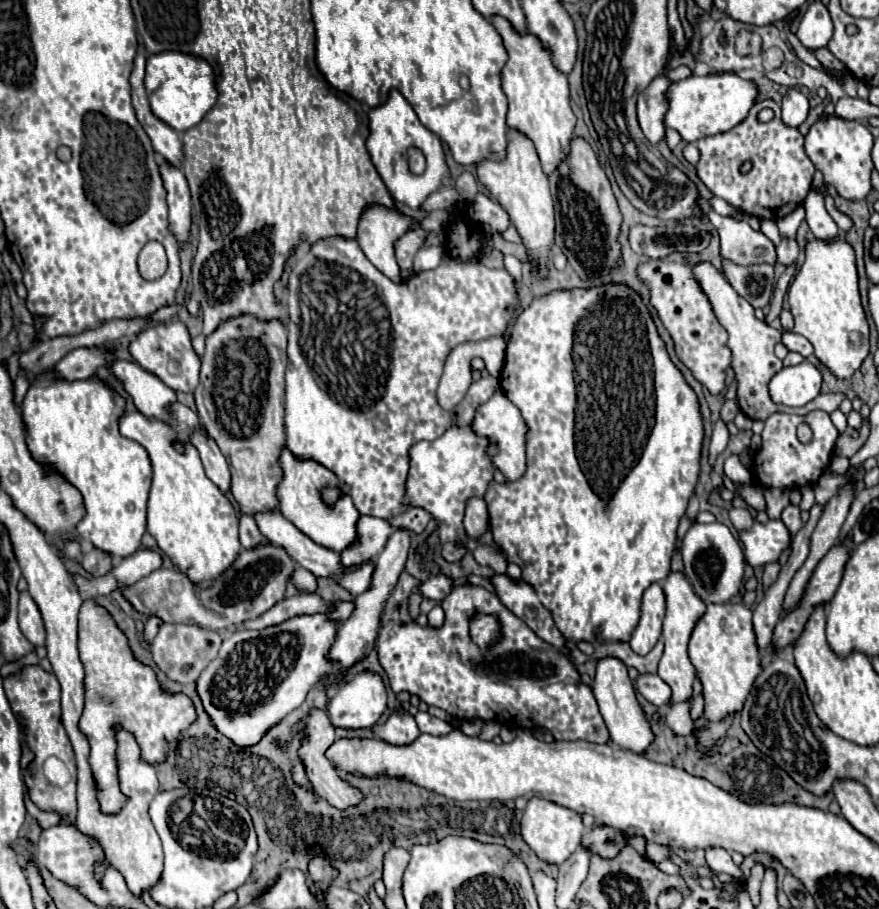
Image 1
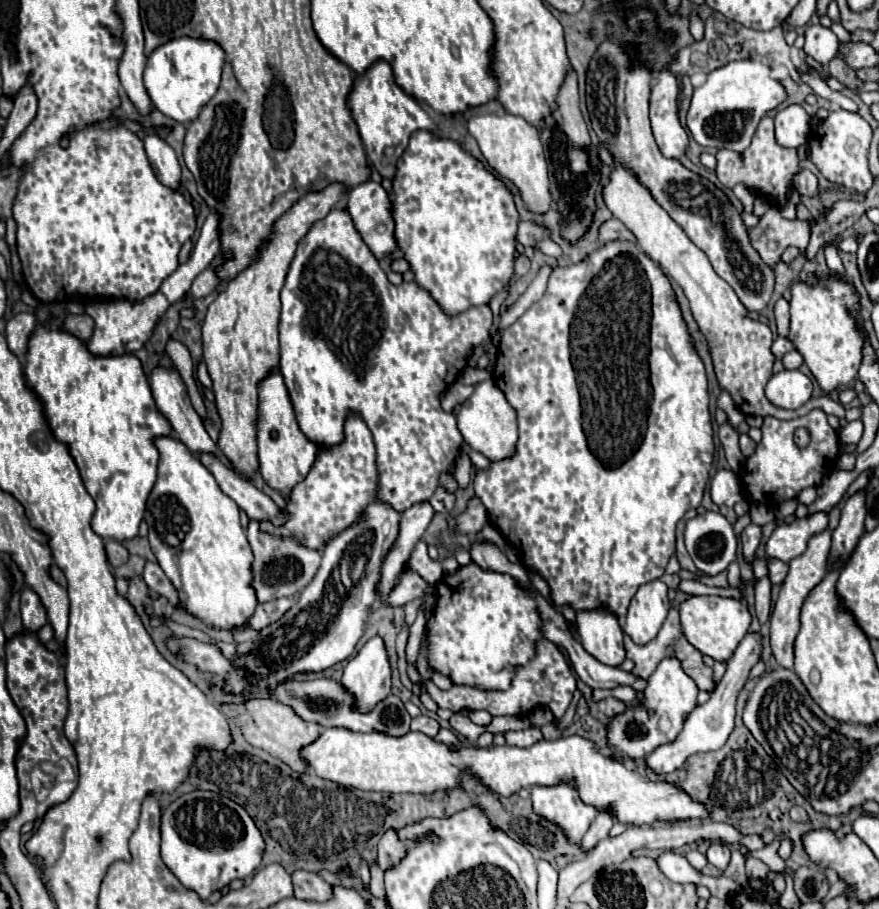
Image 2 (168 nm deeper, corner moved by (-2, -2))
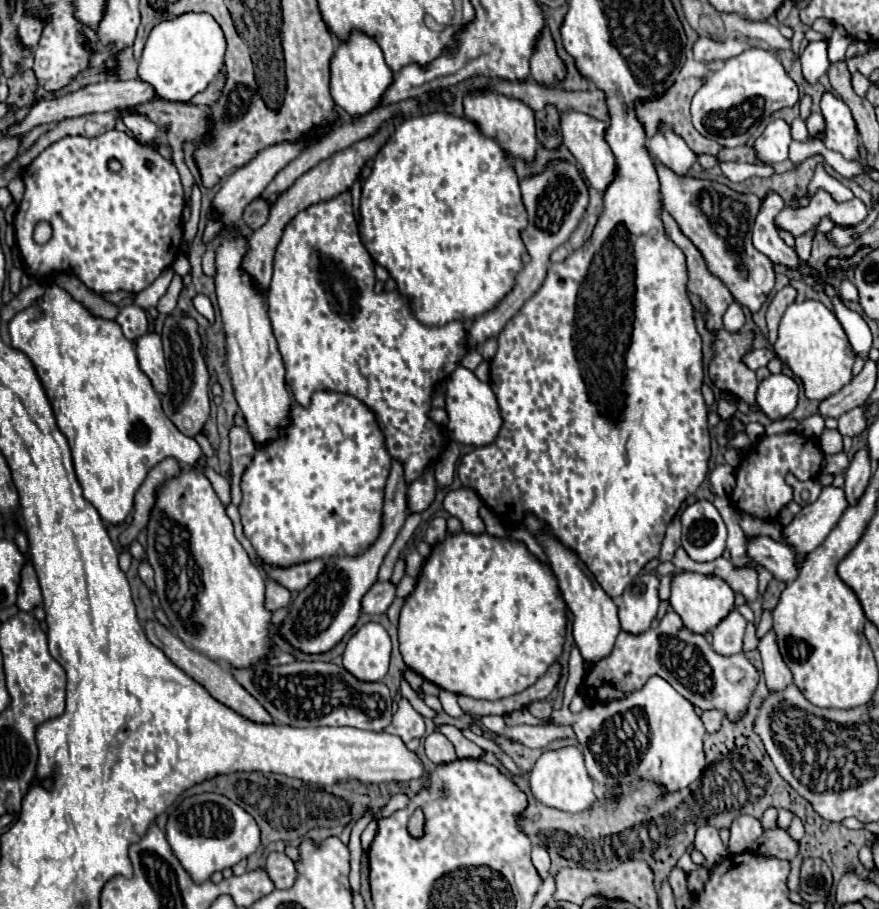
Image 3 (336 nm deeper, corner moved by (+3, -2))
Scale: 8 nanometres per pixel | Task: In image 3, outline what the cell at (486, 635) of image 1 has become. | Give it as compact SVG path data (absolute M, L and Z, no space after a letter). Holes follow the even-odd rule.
M461 532L457 536L447 536L445 542L441 546L435 546L431 556L427 558L423 572L419 576L419 582L417 582L415 590L411 592L411 596L405 600L405 606L399 616L399 648L401 648L405 664L411 670L415 670L419 676L423 676L425 680L429 680L449 692L455 692L455 694L465 694L465 696L479 698L479 700L499 700L499 698L513 696L517 692L523 692L525 688L529 688L561 656L563 642L565 642L565 624L567 624L565 602L559 594L557 580L549 566L535 560L521 542L509 542L509 540L493 538L489 534L473 536L473 534Z

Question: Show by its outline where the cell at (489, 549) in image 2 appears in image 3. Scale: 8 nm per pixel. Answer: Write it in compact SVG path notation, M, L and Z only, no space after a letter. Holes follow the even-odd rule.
M459 488L455 492L447 492L443 506L451 516L455 516L461 522L463 532L485 534L485 524L479 518L481 498L477 496L477 492L469 490L469 488Z

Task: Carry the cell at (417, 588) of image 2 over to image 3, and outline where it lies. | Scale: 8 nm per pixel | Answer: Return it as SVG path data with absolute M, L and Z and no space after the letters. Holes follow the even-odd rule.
M375 582L373 588L363 596L363 612L385 614L397 598L397 586L393 582Z

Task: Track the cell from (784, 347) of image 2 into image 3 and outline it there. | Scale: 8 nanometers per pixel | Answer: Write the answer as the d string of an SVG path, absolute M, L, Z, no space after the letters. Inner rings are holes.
M761 348L761 350L749 352L749 356L745 356L745 364L747 364L749 368L757 370L757 368L761 368L761 366L767 366L769 360L773 360L773 358L775 358L775 352L771 352L771 350L767 350L767 348Z

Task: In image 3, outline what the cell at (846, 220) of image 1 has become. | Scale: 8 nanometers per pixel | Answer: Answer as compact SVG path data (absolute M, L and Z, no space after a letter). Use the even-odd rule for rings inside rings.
M723 162L721 164L723 174L731 180L731 182L743 182L751 176L761 176L761 178L771 178L775 174L773 166L769 164L747 164L747 162Z

